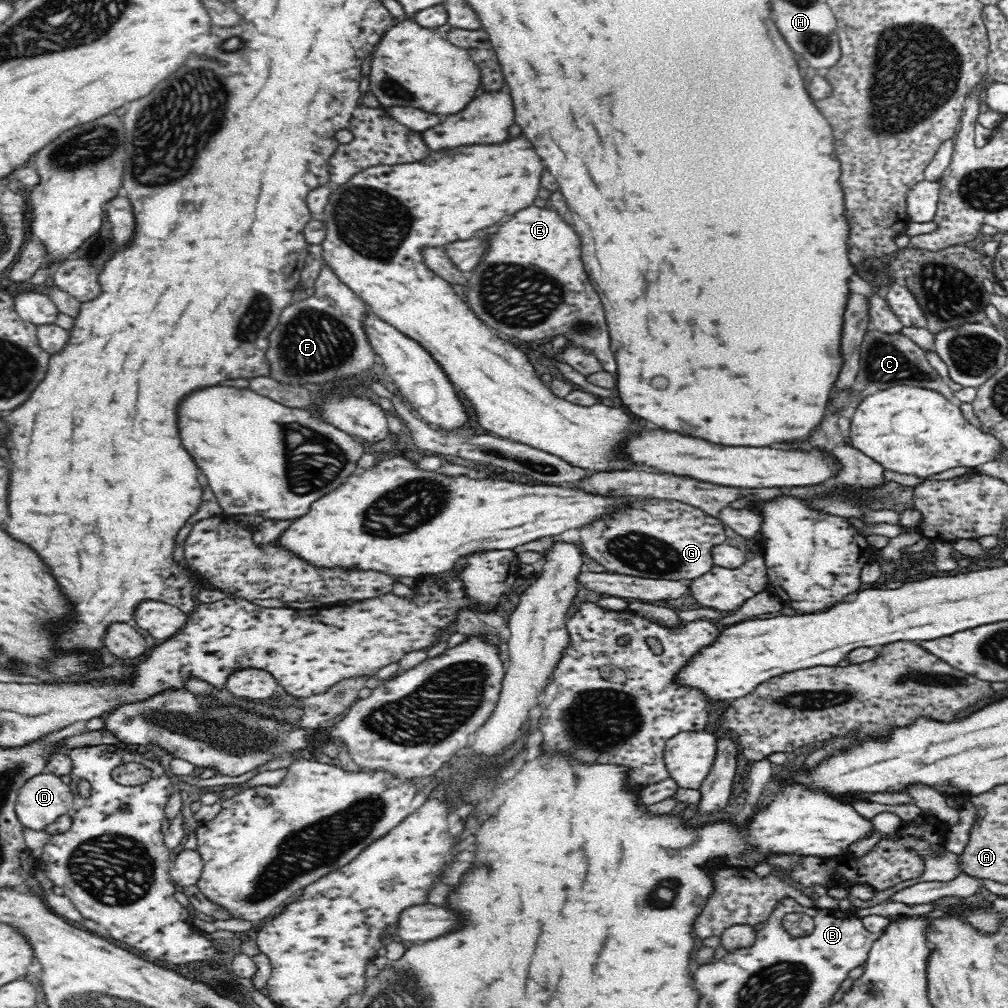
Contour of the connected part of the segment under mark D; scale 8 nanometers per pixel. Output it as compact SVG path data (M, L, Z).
M44 772L28 778L20 788L15 812L26 828L44 831L72 808L73 794L69 784L55 774Z

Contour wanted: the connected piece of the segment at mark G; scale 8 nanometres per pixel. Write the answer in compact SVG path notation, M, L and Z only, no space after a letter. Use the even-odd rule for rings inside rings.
M627 498L623 509L579 529L583 552L607 571L661 581L700 578L715 565L712 549L727 540L720 519L684 502L660 498Z

